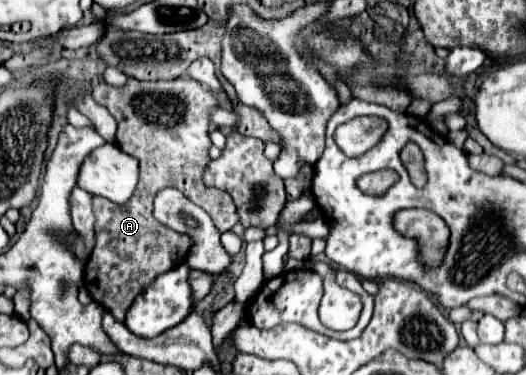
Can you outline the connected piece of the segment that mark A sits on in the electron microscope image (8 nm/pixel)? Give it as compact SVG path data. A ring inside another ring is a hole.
M129 77L123 87L99 83L91 95L117 119L119 129L115 141L119 149L137 157L141 167L137 191L127 205L115 205L103 197L95 197L93 211L97 217L97 245L85 265L83 277L91 297L109 309L115 319L123 321L135 297L141 295L155 277L183 265L187 251L191 249L189 235L171 231L153 217L151 207L159 189L179 187L183 195L211 215L221 233L229 231L239 221L239 215L227 191L219 191L217 187L207 187L203 183L203 171L211 163L211 111L219 109L219 101L211 91L187 77L179 77L175 81L139 81Z

